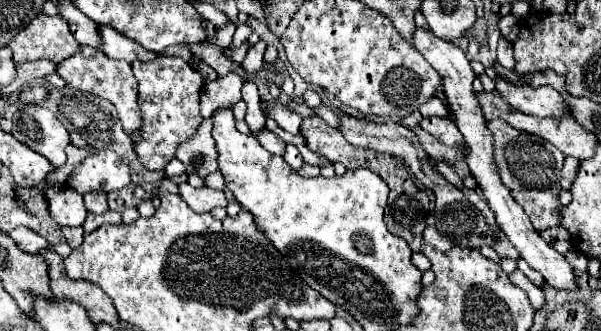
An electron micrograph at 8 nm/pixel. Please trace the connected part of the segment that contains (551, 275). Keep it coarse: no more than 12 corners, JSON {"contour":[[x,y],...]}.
{"contour":[[414,28],[412,44],[444,78],[466,162],[498,226],[534,270],[574,290],[572,266],[530,226],[500,182],[494,136],[466,54]]}

